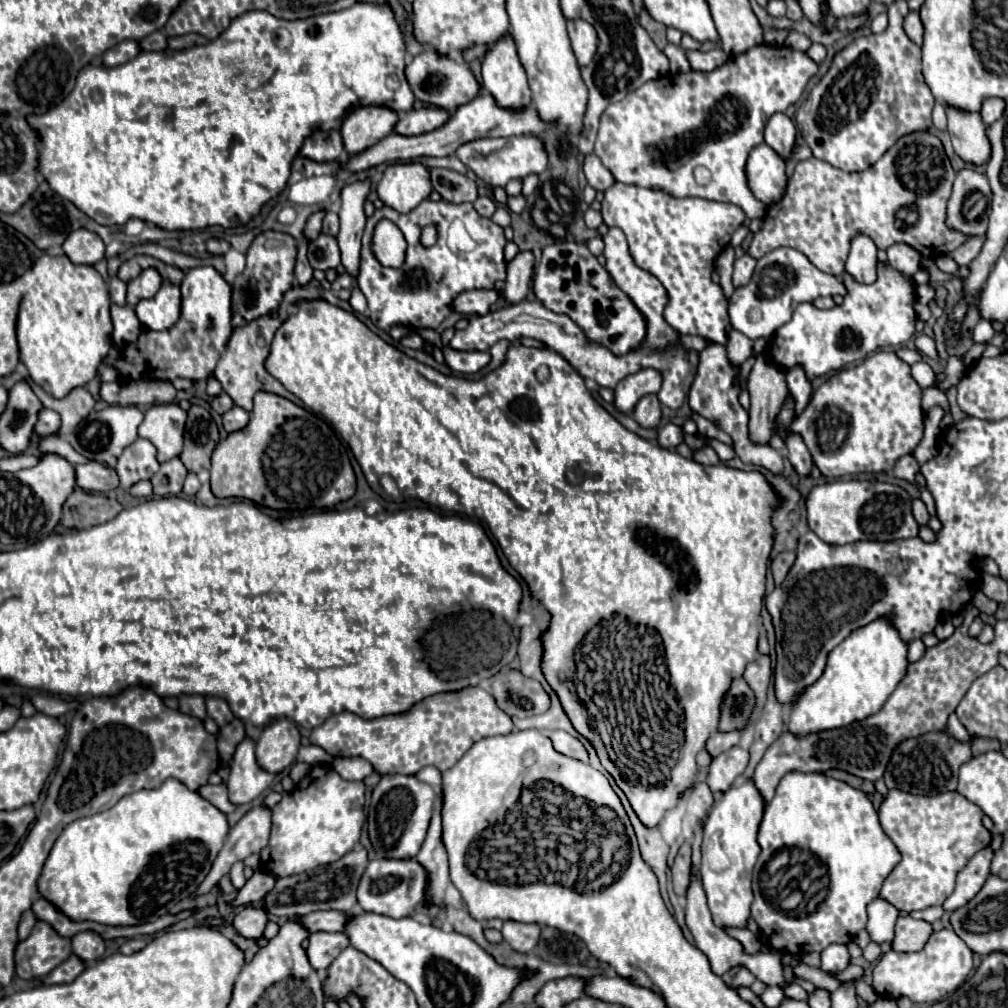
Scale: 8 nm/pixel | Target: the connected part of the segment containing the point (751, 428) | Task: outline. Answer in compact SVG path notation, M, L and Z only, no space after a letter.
M760 354L752 366L746 388L750 394L748 432L754 444L768 444L778 432L776 416L788 398L786 374Z

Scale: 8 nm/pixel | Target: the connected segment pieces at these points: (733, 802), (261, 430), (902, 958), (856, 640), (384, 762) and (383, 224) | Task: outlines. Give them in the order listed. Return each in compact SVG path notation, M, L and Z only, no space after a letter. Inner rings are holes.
M740 780L730 790L726 790L708 814L704 826L704 842L702 842L702 884L708 896L708 908L712 912L716 926L738 926L744 928L750 918L752 896L752 868L760 854L760 846L756 842L758 826L762 822L764 800L756 790L752 780ZM712 842L718 842L722 850L712 850Z
M258 392L248 426L232 432L216 446L210 484L218 498L246 498L260 506L288 512L330 508L356 492L348 452L334 428L324 418L320 424L316 414L270 392Z
M952 928L934 932L918 954L888 952L874 966L874 990L886 998L908 996L918 1004L940 1002L948 992L960 988L972 970L972 950L954 934Z
M884 618L854 630L828 654L824 674L814 684L804 688L802 694L790 704L788 732L796 738L804 738L812 732L844 728L856 720L876 714L906 674L906 648L908 646L900 640L898 632Z
M468 686L456 692L428 696L420 704L414 704L408 712L388 714L374 720L364 720L352 712L334 714L322 726L312 730L310 744L320 746L334 758L364 758L380 776L416 774L424 766L448 770L470 750L474 742L486 736L510 734L512 730L512 718L498 708L490 692L480 686Z
M380 220L376 224L372 248L376 258L390 268L400 268L404 264L404 254L406 254L406 240L404 234L396 224L390 220Z

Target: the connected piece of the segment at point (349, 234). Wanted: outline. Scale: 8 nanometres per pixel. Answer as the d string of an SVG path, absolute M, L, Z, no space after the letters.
M370 180L354 182L342 190L342 210L340 210L340 232L336 236L342 252L342 266L350 276L356 278L360 272L360 238L364 232L364 202L370 192Z

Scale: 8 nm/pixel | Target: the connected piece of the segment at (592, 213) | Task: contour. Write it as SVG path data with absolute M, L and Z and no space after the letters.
M588 208L588 210L586 210L584 220L586 220L586 226L592 228L592 230L598 230L598 226L604 222L604 220L602 220L602 214L600 214L598 210L594 210L594 208Z

